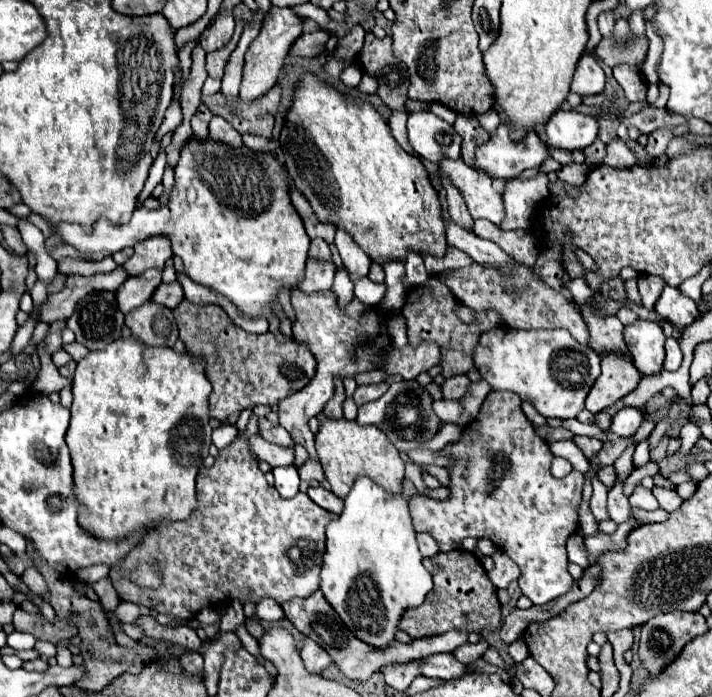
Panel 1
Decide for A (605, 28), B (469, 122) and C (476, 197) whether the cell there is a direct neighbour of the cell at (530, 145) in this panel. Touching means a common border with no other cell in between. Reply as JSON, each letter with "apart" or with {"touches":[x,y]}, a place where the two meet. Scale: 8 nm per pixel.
{"A":"apart","B":{"touches":[478,148]},"C":{"touches":[483,172]}}

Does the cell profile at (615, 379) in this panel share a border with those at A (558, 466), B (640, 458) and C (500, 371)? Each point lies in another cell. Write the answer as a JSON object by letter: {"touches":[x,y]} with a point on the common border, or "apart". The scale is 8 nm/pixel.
{"A":"apart","B":"apart","C":{"touches":[594,382]}}

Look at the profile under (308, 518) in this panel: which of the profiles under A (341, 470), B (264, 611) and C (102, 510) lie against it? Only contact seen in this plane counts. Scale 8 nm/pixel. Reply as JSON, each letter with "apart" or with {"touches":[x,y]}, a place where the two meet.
{"A":"apart","B":{"touches":[271,598]},"C":{"touches":[190,512]}}

